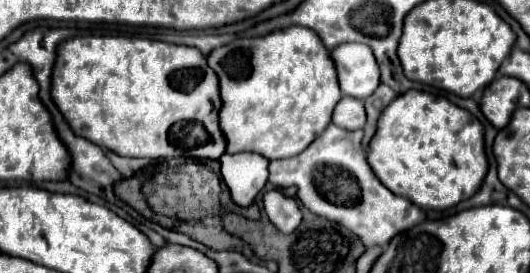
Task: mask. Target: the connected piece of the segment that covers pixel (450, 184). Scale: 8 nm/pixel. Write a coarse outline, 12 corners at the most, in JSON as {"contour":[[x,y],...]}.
{"contour":[[409,90],[381,112],[367,162],[421,210],[473,196],[483,126]]}

